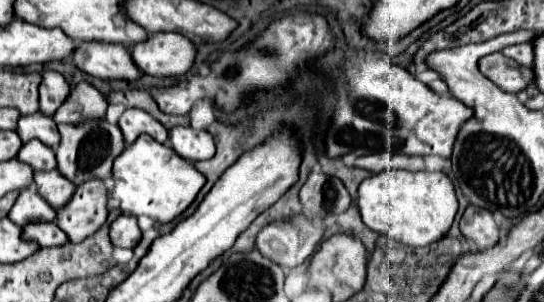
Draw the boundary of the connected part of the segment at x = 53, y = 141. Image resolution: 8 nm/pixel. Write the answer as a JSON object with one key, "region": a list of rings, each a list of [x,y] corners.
{"region":[[[33,113],[19,119],[17,133],[23,143],[29,143],[31,139],[39,139],[43,145],[55,149],[59,145],[59,131],[51,117],[45,117],[41,113]]]}

